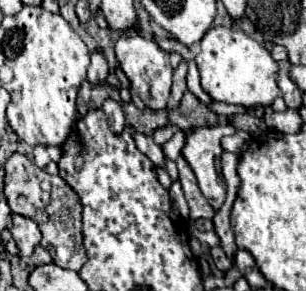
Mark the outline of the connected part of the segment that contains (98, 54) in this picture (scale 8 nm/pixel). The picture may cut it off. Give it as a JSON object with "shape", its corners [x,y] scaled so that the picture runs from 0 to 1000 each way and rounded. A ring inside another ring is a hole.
{"shape":[[[330,168],[304,175],[297,182],[297,223],[291,223],[291,244],[284,244],[284,271],[291,285],[330,285],[350,271],[350,210],[343,210],[343,189]]]}

